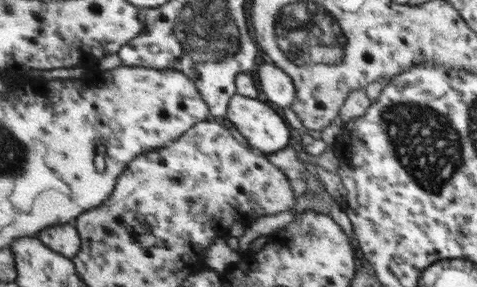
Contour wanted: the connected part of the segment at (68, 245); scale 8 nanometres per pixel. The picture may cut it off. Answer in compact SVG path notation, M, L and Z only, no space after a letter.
M60 223L54 227L48 227L38 235L44 239L44 243L53 250L68 256L70 259L75 258L83 246L83 240L79 234L79 228L75 223Z

